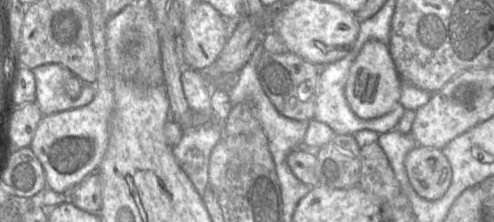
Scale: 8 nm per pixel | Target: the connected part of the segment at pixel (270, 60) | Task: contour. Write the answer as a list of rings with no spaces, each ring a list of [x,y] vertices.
[[[264,50],[256,71],[264,92],[283,116],[295,120],[314,119],[320,76],[315,64],[288,50],[278,54]]]

